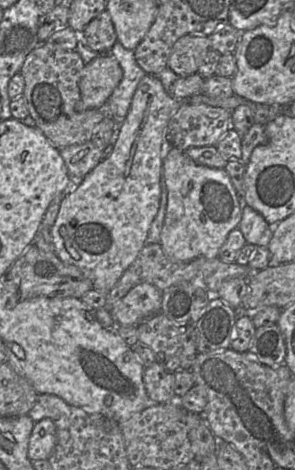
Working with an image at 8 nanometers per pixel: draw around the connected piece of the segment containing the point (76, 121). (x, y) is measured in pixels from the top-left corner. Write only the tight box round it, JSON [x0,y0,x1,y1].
[20,42,112,149]

